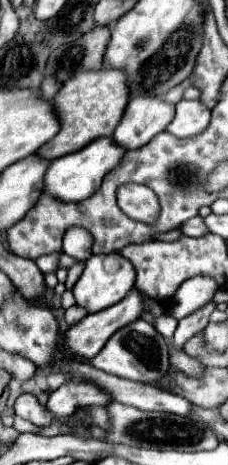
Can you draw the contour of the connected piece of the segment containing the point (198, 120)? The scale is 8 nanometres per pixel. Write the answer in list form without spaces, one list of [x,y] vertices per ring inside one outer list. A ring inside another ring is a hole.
[[[181,100],[175,104],[175,118],[167,126],[167,132],[177,138],[189,138],[205,130],[209,124],[211,110],[199,100]]]

